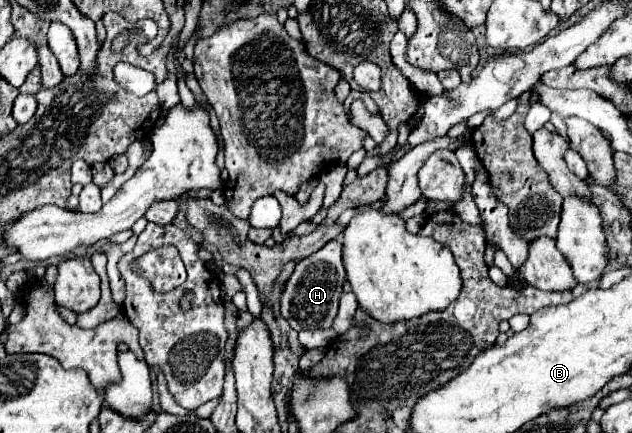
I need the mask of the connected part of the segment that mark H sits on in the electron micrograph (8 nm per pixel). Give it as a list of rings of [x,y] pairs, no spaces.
[[[337,239],[323,245],[313,255],[301,259],[295,265],[293,275],[287,279],[285,289],[279,297],[279,311],[281,317],[285,317],[291,325],[291,329],[329,329],[339,307],[339,297],[343,293],[343,281],[345,281],[345,267],[341,257],[341,243]]]

